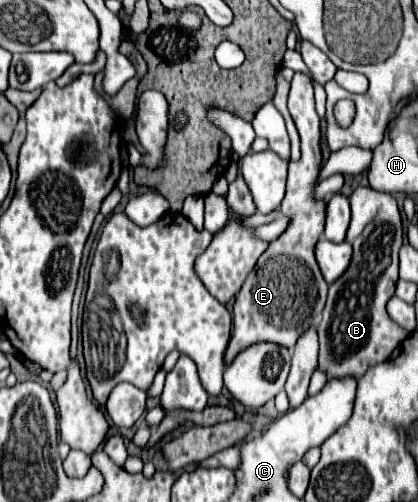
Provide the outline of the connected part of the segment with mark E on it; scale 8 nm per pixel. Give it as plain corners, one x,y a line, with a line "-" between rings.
299,71
291,81
289,113
301,137
301,159
297,163
289,163
287,191
281,203
281,213
291,217
291,223
287,231
269,245
265,255
261,255
257,267
251,271
235,299
235,331
225,351
225,363
231,363
239,351
259,341
273,341
283,347
293,347
293,343
297,343
295,339
317,323
325,307
327,283
317,267
317,261
313,261
313,245
325,227
325,201
315,201
311,197
321,169
321,121
315,113
313,81
309,75

